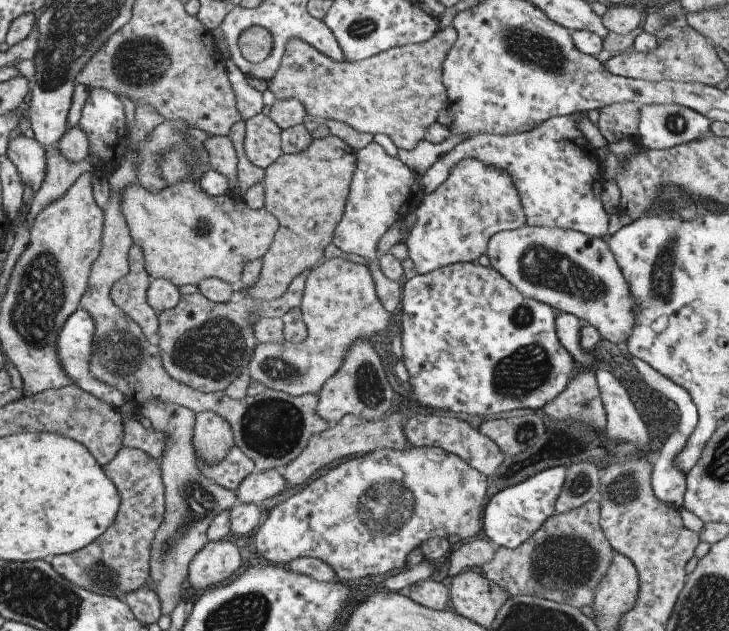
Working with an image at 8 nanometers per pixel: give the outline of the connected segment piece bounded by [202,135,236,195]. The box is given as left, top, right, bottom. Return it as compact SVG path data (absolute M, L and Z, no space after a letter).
M211 135L202 146L209 156L209 168L227 178L229 182L227 192L233 195L231 191L235 188L236 156L229 138L227 135Z

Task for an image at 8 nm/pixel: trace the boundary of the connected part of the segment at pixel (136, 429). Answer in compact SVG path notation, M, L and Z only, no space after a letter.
M117 410L121 422L123 422L123 438L121 438L121 447L131 448L133 450L141 450L143 454L151 456L157 462L163 458L163 450L167 446L167 434L163 434L161 430L153 430L143 428L133 417L121 414L121 410Z

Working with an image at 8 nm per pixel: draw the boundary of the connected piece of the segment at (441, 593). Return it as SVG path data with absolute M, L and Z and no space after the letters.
M431 578L417 580L407 586L405 596L413 603L433 611L444 611L449 604L446 582L436 582Z

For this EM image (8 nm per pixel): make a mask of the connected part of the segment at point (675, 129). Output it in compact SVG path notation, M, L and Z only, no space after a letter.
M677 104L639 106L637 135L645 149L667 149L709 134L710 121Z

